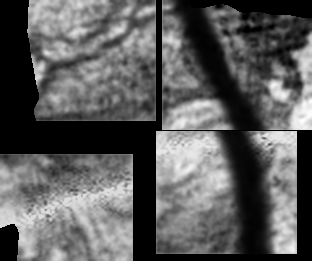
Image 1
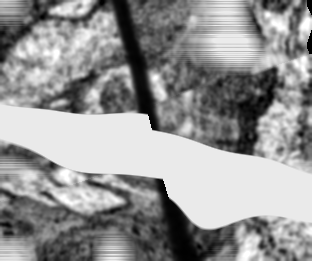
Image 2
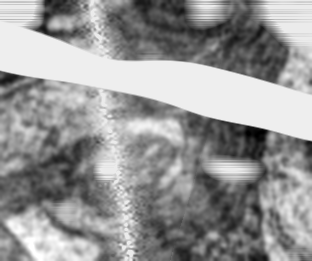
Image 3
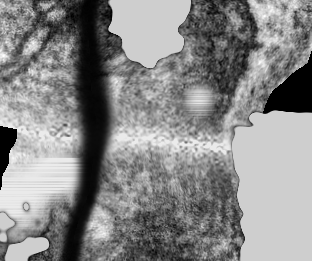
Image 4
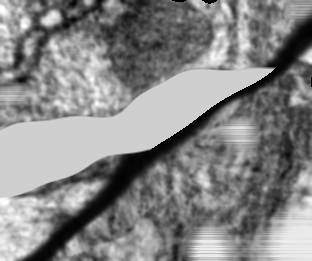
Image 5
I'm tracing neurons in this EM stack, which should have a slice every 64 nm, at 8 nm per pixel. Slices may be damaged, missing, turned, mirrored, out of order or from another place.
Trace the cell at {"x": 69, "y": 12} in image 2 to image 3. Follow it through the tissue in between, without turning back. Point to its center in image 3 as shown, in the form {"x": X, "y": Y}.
{"x": 60, "y": 22}

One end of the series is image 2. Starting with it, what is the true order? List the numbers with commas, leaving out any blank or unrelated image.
2, 3, 1, 4, 5

